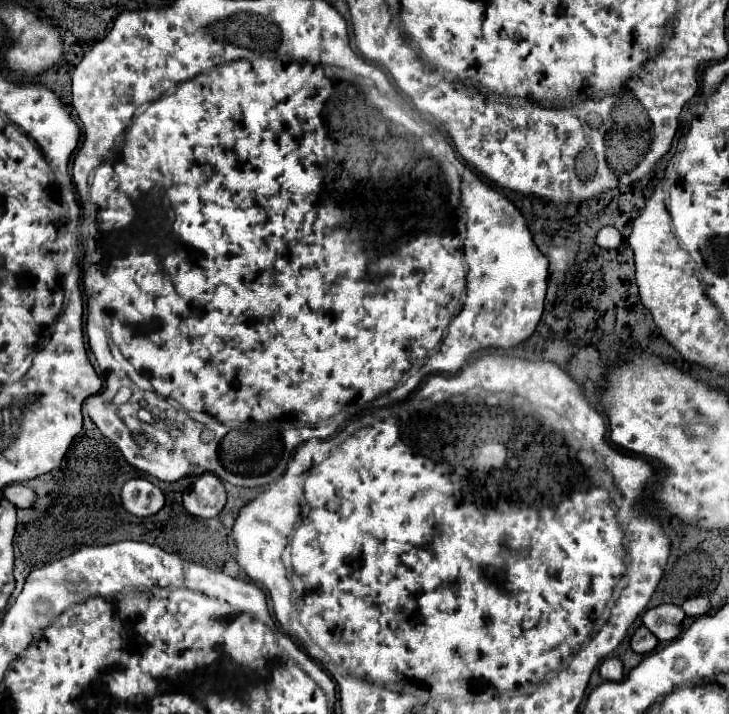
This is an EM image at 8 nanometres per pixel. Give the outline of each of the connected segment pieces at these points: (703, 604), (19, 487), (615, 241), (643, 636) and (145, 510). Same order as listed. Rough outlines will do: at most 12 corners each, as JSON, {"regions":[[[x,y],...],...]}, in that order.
{"regions":[[[689,598],[683,604],[687,616],[703,616],[709,612],[709,598]],[[25,484],[3,490],[3,498],[17,508],[29,508],[35,492]],[[601,228],[599,248],[617,248],[621,234],[617,228]],[[645,626],[631,638],[637,654],[649,654],[659,640]],[[133,478],[121,488],[129,514],[147,518],[165,496],[149,480]]]}

